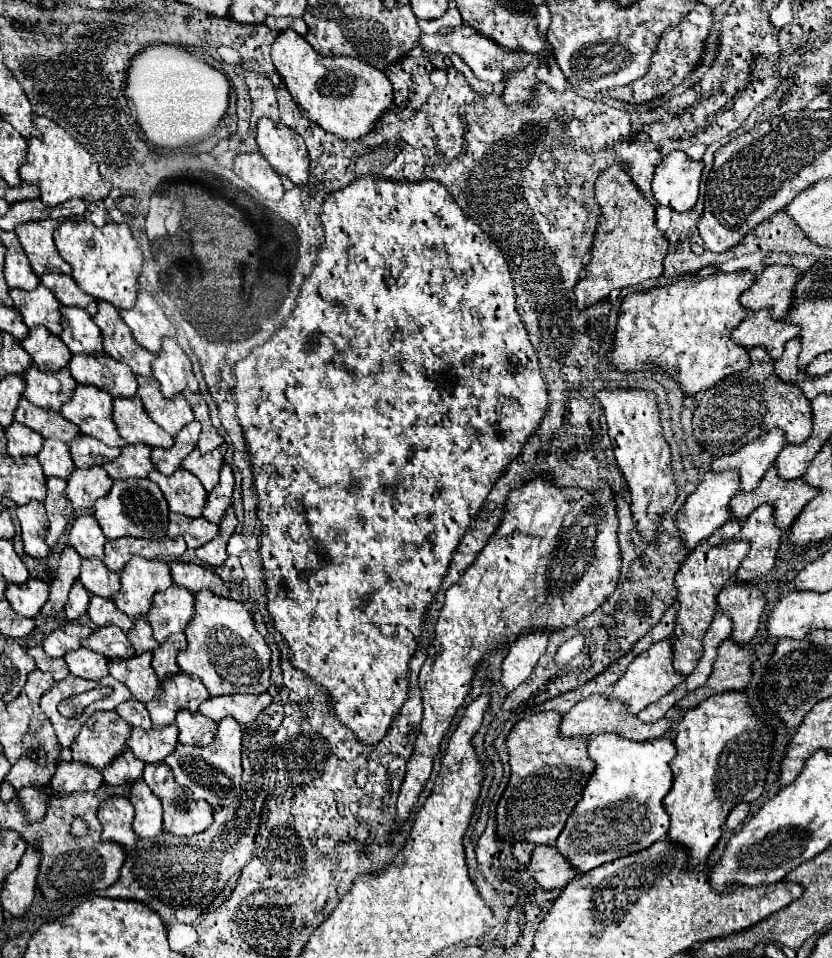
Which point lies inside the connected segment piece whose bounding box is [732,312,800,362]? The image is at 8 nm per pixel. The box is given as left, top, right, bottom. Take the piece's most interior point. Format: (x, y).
(757, 329)

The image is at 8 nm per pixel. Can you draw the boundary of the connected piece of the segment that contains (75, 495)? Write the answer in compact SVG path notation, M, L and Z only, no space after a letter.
M76 468L68 478L66 496L70 498L72 506L78 512L92 512L94 502L106 496L110 488L112 480L110 476L106 476L104 468L88 468L88 470Z

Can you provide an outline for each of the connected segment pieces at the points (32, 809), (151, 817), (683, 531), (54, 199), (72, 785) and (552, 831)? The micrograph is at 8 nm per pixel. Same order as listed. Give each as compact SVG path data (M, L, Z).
M32 786L20 790L20 802L24 804L24 810L26 810L26 814L30 816L32 822L42 820L52 794L54 794L52 790L38 790L38 788L32 788Z
M140 778L130 790L130 802L136 810L134 832L140 840L154 840L162 832L162 804Z
M734 470L722 472L722 474L706 472L706 480L698 484L698 488L686 498L684 506L674 516L674 526L678 528L680 538L684 540L684 546L688 550L694 550L702 540L712 536L714 530L718 530L722 524L730 520L728 502L736 492L738 492L738 474Z
M38 116L34 120L34 126L40 130L42 138L28 142L28 156L20 166L20 178L40 188L40 200L44 204L56 206L70 198L100 202L110 194L110 182L100 176L98 162L74 138L70 138L64 128L46 116Z
M60 762L56 774L50 782L56 792L86 792L102 786L102 774L96 768L76 764L76 762Z
M538 712L514 724L506 738L506 748L510 756L510 780L496 806L496 836L510 844L516 842L534 842L552 846L564 828L568 814L574 804L580 800L582 790L594 770L594 762L586 756L586 738L562 738L558 734L558 724L562 716L558 712Z

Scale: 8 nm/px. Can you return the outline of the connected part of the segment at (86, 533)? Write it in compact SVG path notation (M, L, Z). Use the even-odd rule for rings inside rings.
M92 516L76 518L68 532L68 540L82 558L104 560L106 536L100 532L100 524L96 524L96 520Z

